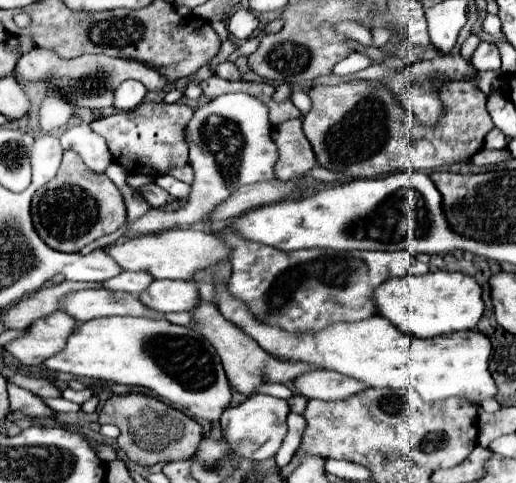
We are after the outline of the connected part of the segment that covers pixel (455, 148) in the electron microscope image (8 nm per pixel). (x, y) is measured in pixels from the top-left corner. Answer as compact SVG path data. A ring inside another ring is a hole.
M347 81L335 87L313 87L309 91L313 107L303 119L303 131L313 145L317 163L333 173L345 173L347 177L379 177L387 175L387 171L419 171L419 169L435 169L443 165L453 165L469 155L475 155L483 147L483 137L491 129L491 119L487 113L487 95L479 91L469 81L449 81L441 89L443 105L447 105L447 113L441 117L435 129L417 127L411 113L403 113L403 105L395 101L391 91L381 81Z

